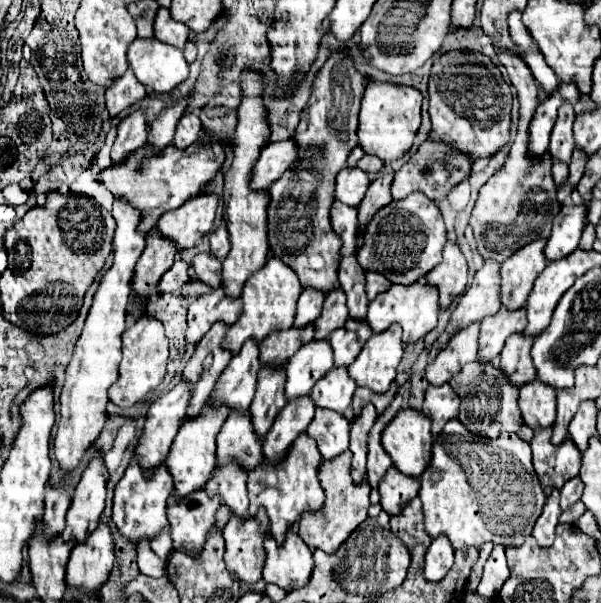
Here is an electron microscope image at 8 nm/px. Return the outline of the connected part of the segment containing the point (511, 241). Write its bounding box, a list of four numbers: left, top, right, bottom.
[470,50,560,262]

